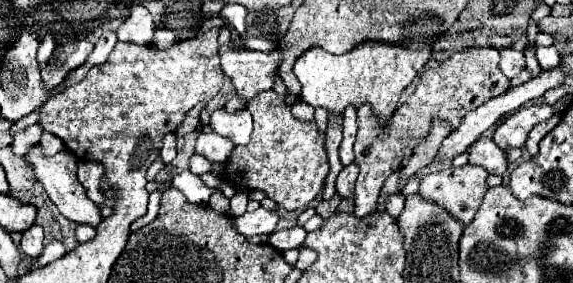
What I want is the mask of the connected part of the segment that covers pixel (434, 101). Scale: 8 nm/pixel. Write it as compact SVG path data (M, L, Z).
M471 47L457 51L447 61L421 73L415 93L395 109L387 123L379 121L379 117L371 111L371 105L361 105L357 109L359 133L355 141L355 161L361 171L355 183L355 217L363 217L377 207L377 197L385 179L409 163L413 149L427 139L435 119L445 119L451 123L451 129L455 129L463 115L471 109L509 89L509 79L501 73L497 63L499 49L495 47Z

